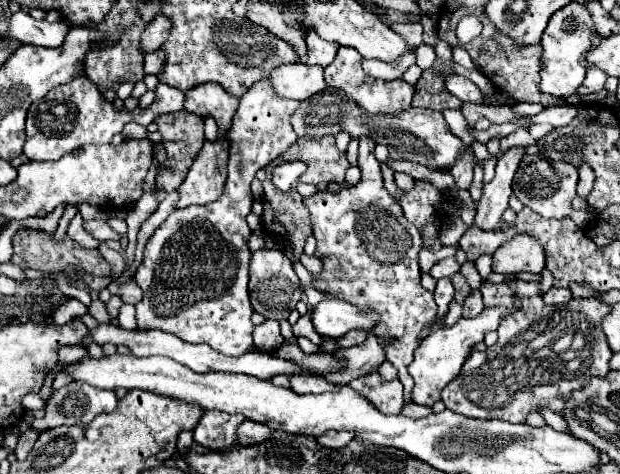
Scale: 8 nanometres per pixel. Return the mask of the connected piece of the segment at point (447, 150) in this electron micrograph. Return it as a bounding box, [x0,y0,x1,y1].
[293,88,469,170]

